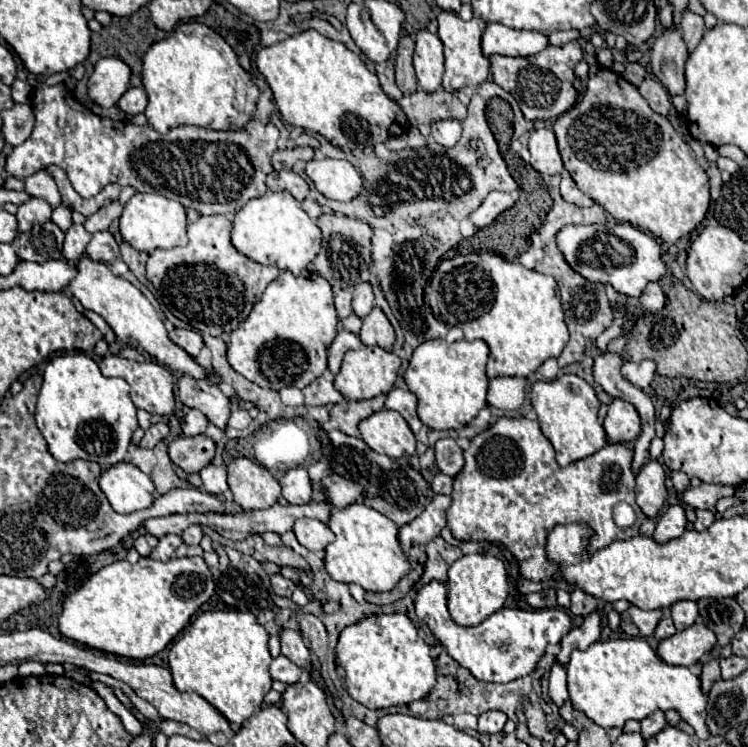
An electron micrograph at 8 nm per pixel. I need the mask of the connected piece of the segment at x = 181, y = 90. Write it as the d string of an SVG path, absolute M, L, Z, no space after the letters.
M181 23L173 33L149 47L143 57L143 85L149 97L145 115L149 125L167 133L177 125L241 129L253 115L259 89L239 65L235 51L221 35L203 23Z

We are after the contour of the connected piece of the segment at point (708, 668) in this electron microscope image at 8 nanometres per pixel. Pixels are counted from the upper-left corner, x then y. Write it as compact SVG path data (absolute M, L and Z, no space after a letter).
M709 659L707 663L703 663L703 671L699 675L701 679L701 687L703 687L703 693L707 693L711 689L711 685L721 679L721 673L719 673L719 661L715 659Z

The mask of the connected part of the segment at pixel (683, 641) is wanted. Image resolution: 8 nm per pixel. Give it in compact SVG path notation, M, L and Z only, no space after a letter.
M695 623L671 639L663 639L657 647L657 655L669 665L695 665L717 643L717 635L703 623Z

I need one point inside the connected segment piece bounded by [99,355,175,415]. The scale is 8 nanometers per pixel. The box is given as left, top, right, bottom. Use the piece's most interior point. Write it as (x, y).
(151, 385)

